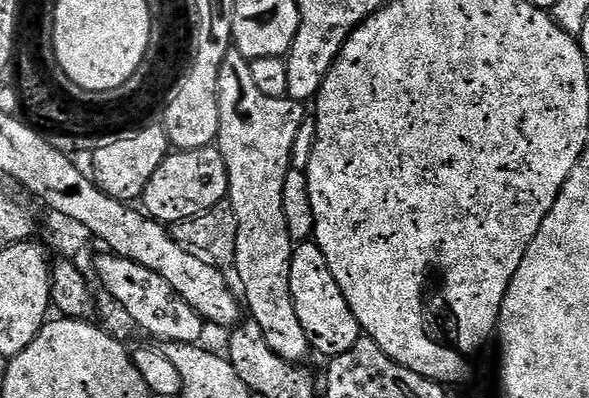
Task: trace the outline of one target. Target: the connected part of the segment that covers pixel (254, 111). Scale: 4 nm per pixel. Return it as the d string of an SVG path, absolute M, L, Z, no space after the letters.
M233 47L228 51L228 55L224 55L224 63L220 63L218 106L220 127L216 147L220 155L224 155L224 167L228 167L228 207L236 215L238 224L236 255L232 269L233 272L238 272L245 308L250 308L249 316L263 329L264 339L268 339L268 347L272 347L272 351L276 351L285 361L302 363L305 362L306 356L311 356L312 350L304 327L300 327L300 319L296 319L296 307L292 307L292 291L288 283L295 242L291 241L288 235L288 223L284 223L284 179L288 179L288 171L291 168L292 143L296 143L300 123L304 123L308 109L300 101L291 101L286 97L271 99L269 95L263 95L252 80L250 61Z

